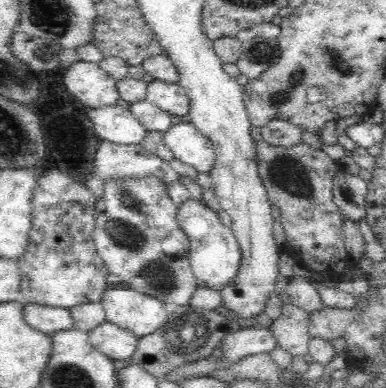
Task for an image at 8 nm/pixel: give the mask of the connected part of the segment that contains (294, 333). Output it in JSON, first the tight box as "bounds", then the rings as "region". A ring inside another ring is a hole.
{"bounds":[271,304,309,357],"region":[[[292,304],[281,307],[280,316],[271,324],[276,342],[285,352],[295,357],[309,353],[309,312]]]}

